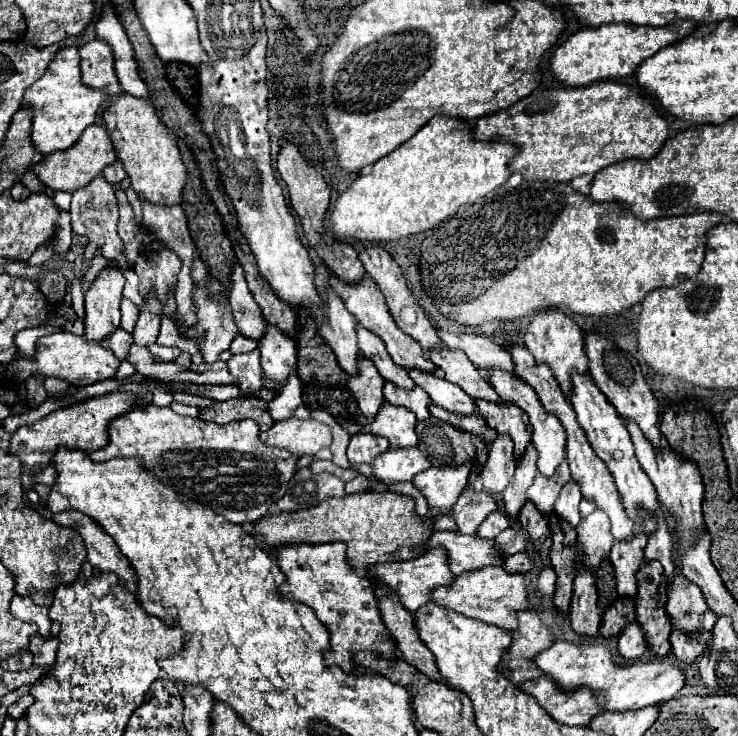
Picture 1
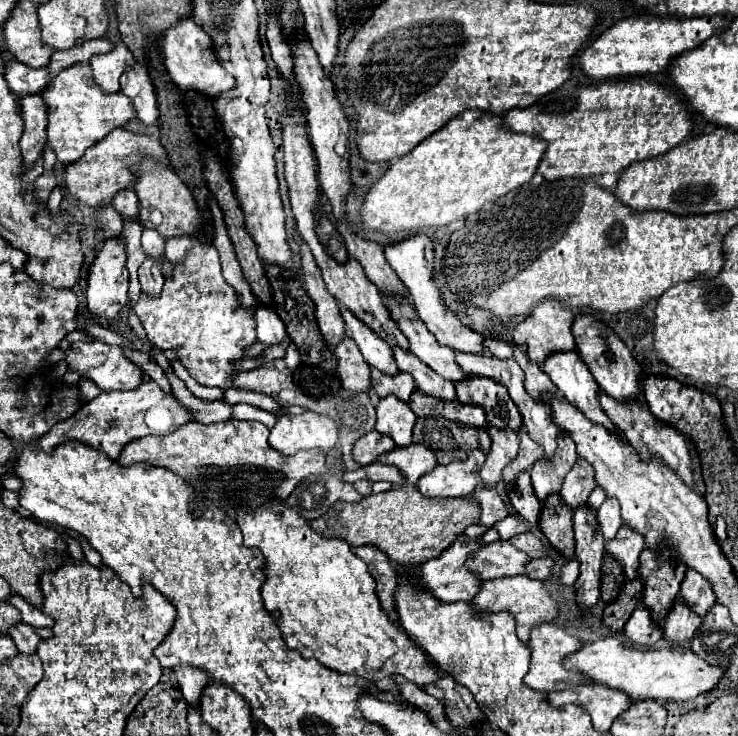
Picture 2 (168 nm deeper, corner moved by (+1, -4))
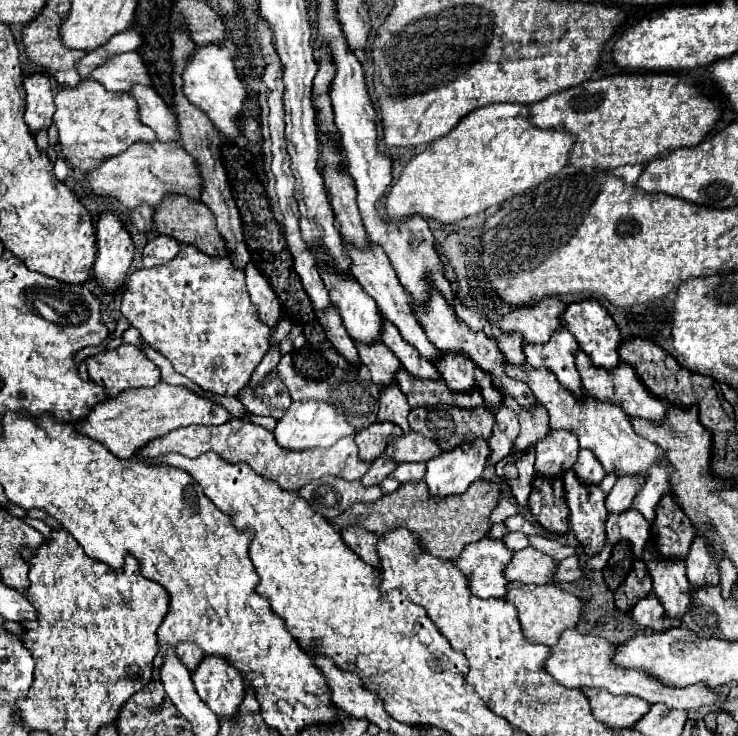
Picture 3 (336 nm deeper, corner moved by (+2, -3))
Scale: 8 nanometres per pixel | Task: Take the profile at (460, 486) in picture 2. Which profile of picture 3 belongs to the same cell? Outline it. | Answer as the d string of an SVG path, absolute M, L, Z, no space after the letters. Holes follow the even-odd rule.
M483 438L475 442L457 446L451 452L443 452L439 458L427 462L425 482L431 496L451 496L461 494L481 478L481 472L487 464L489 446Z

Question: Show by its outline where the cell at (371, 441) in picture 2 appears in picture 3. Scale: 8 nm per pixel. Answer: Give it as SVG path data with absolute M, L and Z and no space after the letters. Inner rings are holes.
M375 422L369 428L359 430L355 434L355 442L359 446L359 458L365 462L373 462L375 458L379 458L383 454L389 440L397 438L401 434L403 432L399 430L399 426L395 426L391 422Z

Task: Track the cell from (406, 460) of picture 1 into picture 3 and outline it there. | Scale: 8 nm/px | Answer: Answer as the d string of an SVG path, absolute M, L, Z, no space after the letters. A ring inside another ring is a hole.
M417 432L399 436L385 448L385 456L393 458L395 462L427 462L431 458L437 458L439 454L439 446Z

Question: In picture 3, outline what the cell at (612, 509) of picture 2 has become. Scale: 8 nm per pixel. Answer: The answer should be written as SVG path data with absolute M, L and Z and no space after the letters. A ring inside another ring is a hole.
M619 478L617 484L613 486L611 494L605 500L607 512L621 514L623 510L629 510L631 498L635 498L635 482L631 482L631 478Z

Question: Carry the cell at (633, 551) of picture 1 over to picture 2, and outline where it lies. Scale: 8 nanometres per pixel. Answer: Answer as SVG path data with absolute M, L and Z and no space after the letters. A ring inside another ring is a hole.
M624 525L616 533L616 537L606 543L606 551L624 565L628 579L638 577L638 557L642 549L644 549L644 537Z

